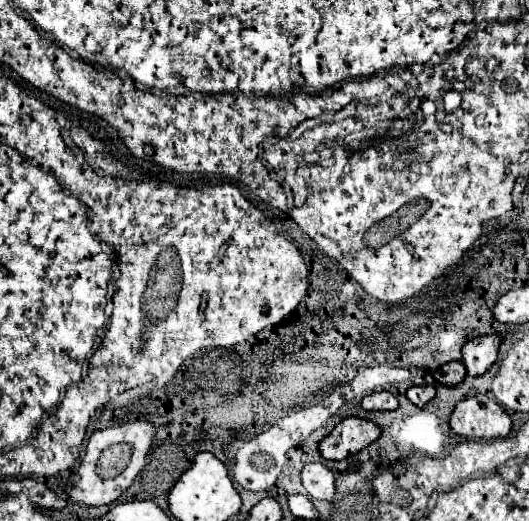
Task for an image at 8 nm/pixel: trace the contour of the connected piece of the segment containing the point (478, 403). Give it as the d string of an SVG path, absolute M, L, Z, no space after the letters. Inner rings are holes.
M472 396L456 404L450 428L466 438L506 438L512 430L512 420L488 396Z

